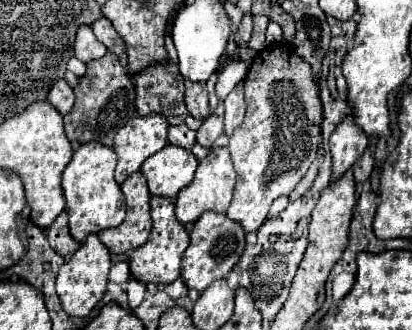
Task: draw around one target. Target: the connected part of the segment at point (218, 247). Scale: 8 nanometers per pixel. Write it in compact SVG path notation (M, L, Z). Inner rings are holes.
M203 213L191 231L191 243L181 261L181 279L189 289L203 293L215 279L225 279L245 249L245 231L223 213Z

